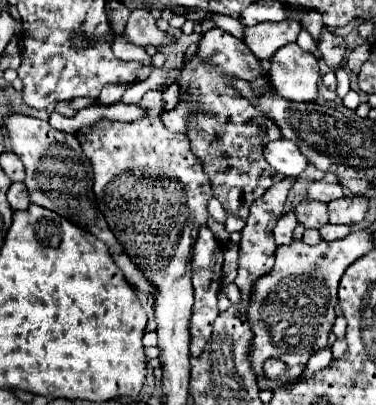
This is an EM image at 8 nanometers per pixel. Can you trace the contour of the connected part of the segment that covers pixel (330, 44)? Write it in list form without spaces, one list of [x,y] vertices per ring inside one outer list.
[[[327,29],[321,31],[319,41],[317,41],[317,51],[321,53],[321,59],[329,69],[341,69],[343,59],[347,55],[347,45],[341,35],[335,35]]]

